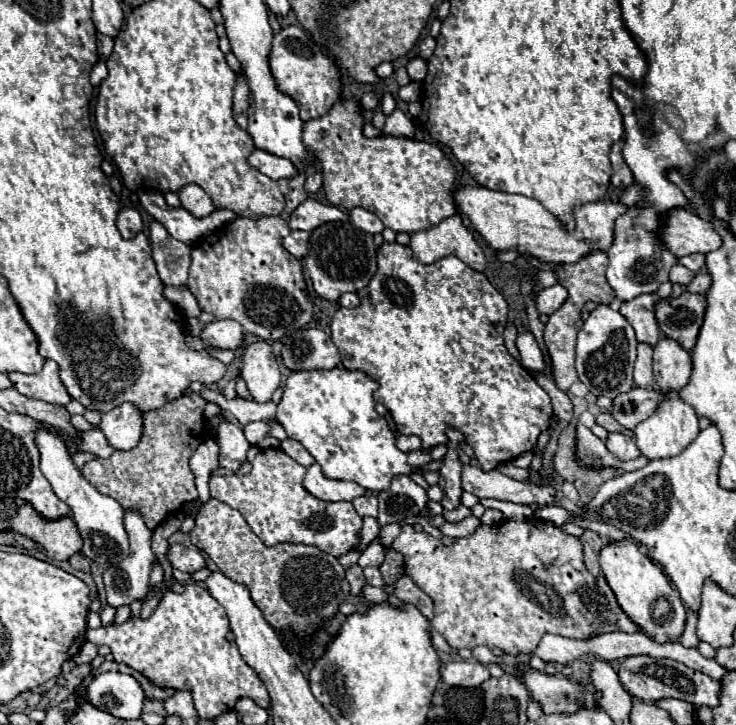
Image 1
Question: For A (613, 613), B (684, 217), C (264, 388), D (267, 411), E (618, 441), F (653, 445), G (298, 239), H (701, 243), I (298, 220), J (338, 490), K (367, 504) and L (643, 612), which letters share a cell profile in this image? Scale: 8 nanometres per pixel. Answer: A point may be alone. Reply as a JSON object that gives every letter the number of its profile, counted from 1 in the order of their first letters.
{"A":1,"B":2,"C":3,"D":4,"E":5,"F":6,"G":7,"H":2,"I":8,"J":9,"K":10,"L":11}

